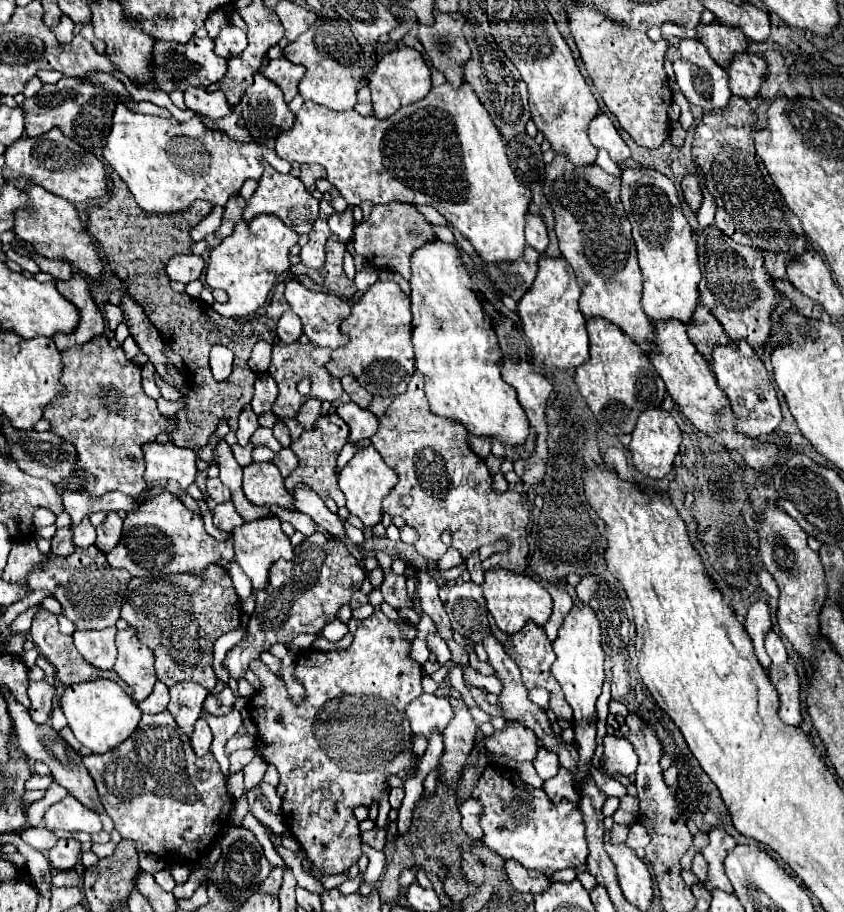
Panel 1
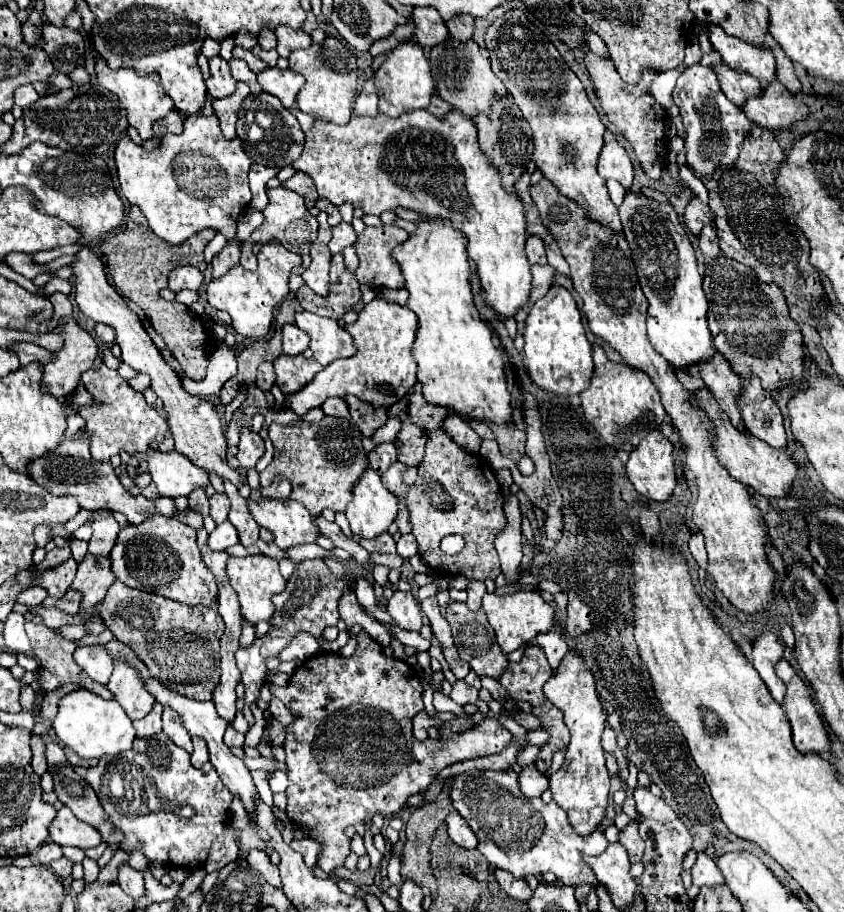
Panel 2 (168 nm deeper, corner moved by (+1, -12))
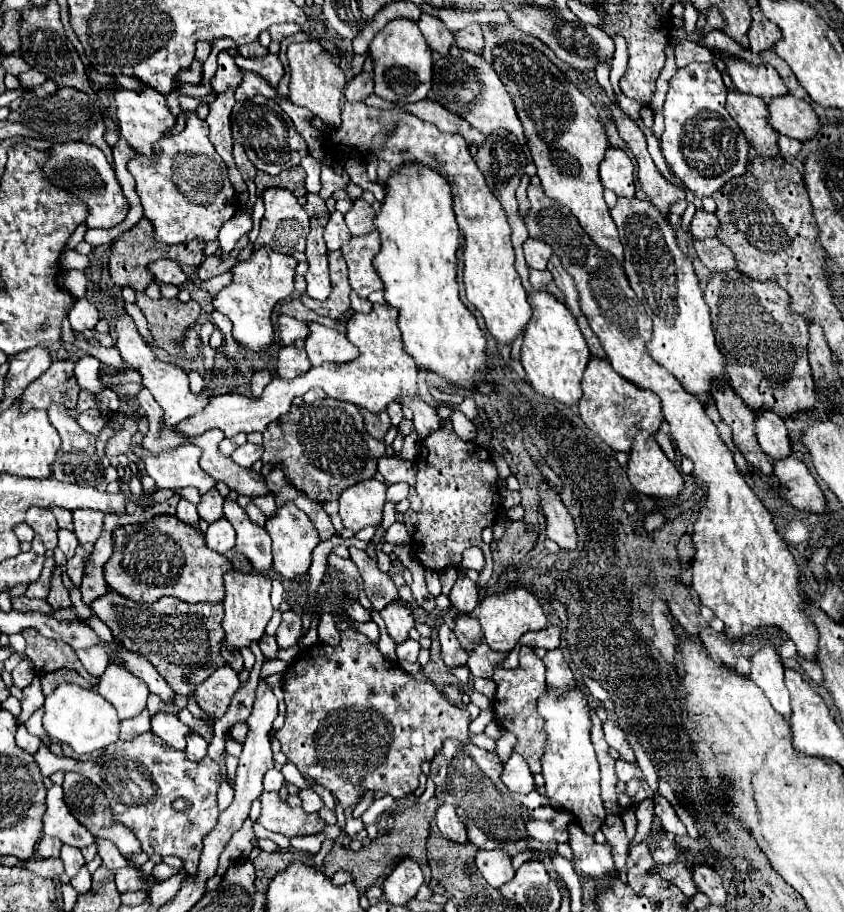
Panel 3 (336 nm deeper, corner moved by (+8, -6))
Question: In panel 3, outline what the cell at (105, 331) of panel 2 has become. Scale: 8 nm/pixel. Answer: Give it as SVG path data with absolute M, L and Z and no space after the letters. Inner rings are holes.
M77 300L75 306L69 312L69 322L71 328L77 332L85 332L85 330L93 330L99 322L99 312L97 308L89 302L89 300Z

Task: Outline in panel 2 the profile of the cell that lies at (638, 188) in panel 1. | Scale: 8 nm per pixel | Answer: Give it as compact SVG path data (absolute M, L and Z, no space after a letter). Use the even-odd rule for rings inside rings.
M628 192L620 210L624 236L630 244L638 280L648 298L648 338L674 368L688 370L710 362L716 354L708 328L708 300L702 290L694 248L682 228L672 204L656 202L644 194Z

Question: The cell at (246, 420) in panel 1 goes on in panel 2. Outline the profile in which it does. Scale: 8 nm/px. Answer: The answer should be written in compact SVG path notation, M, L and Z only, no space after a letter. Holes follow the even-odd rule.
M244 428L242 436L240 436L240 444L238 444L238 462L240 462L240 468L244 470L250 470L256 466L256 462L262 458L264 454L264 442L258 434L250 432L250 428Z

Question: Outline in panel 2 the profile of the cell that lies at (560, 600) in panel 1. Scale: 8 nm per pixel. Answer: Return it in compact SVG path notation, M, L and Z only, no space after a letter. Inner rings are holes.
M554 626L554 628L552 628L550 632L546 632L546 634L536 636L536 644L544 650L544 654L546 654L548 662L550 662L552 670L556 670L556 668L560 666L562 658L564 658L564 656L568 654L568 650L570 650L570 646L568 646L568 642L566 642L566 638L564 638L564 630L558 628L558 626Z

